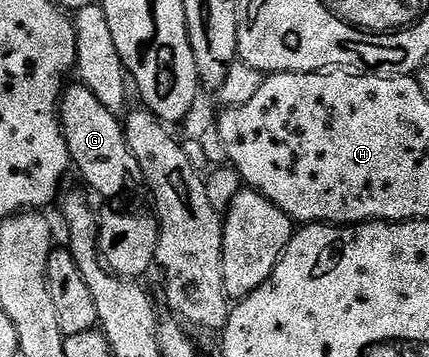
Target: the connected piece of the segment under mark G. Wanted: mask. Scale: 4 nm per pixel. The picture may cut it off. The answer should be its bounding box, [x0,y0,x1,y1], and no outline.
[61,81,138,199]

